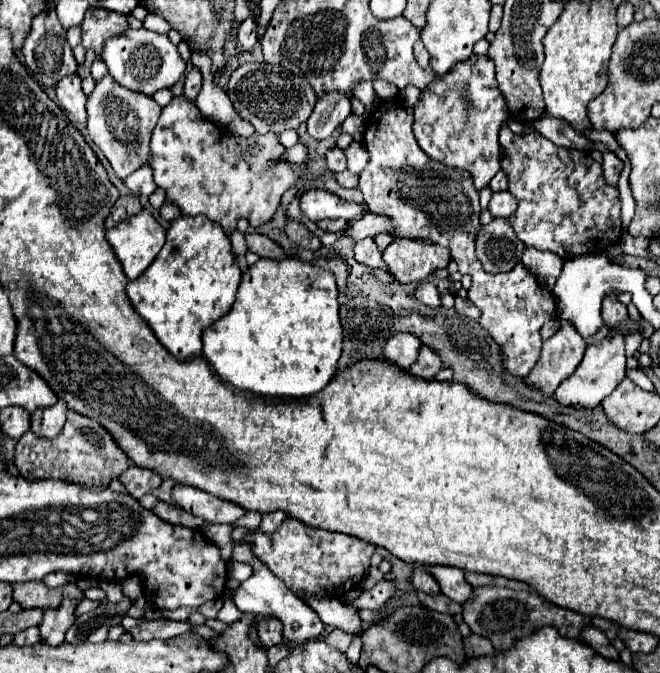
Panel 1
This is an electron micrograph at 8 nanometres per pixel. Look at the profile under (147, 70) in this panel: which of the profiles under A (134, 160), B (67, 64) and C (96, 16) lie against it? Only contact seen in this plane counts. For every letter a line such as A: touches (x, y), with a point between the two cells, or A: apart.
A: touches (128, 88)
B: apart
C: touches (111, 39)

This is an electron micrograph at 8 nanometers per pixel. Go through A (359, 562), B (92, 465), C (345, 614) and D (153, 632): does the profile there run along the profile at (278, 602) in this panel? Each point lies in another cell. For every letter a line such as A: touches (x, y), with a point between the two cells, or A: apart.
A: touches (269, 569)
B: apart
C: touches (313, 609)
D: apart

